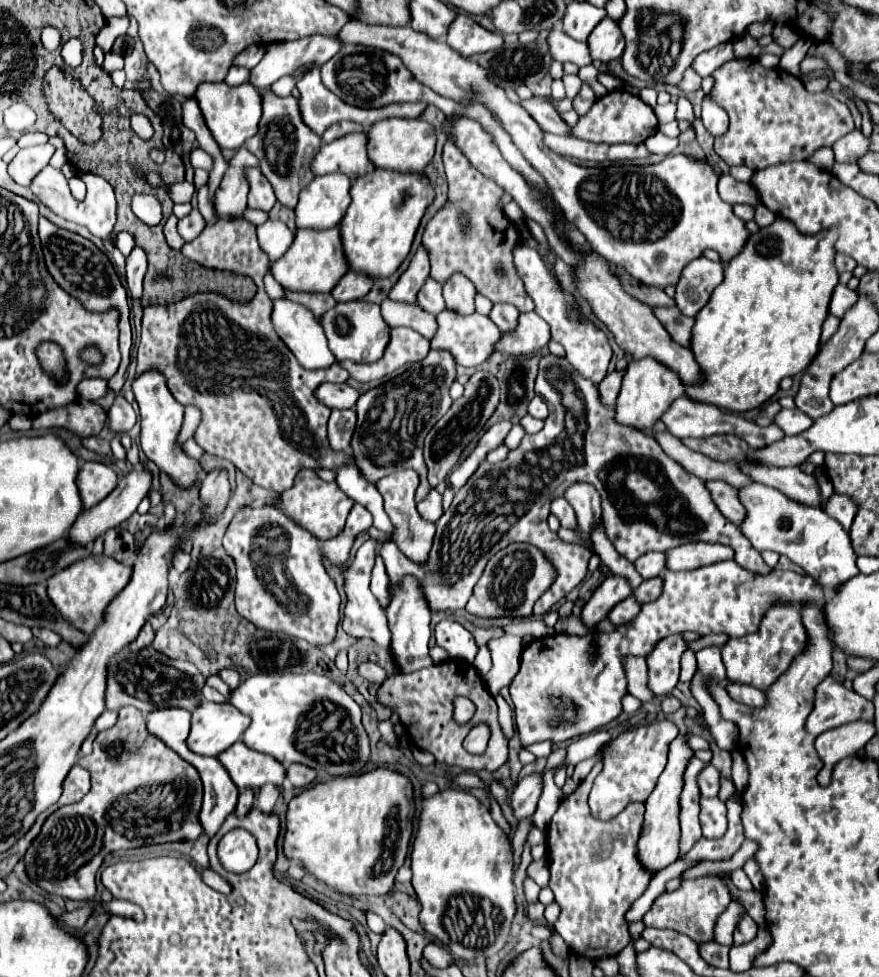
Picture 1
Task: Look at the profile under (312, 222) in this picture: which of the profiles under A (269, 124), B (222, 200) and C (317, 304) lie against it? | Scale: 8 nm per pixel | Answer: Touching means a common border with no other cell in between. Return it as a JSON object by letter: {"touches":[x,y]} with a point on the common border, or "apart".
{"A":{"touches":[301,191]},"B":"apart","C":"apart"}

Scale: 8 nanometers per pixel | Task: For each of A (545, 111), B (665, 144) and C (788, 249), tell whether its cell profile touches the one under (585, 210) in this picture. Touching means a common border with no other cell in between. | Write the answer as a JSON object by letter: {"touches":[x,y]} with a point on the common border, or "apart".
{"A":{"touches":[532,117]},"B":{"touches":[668,154]},"C":{"touches":[740,250]}}

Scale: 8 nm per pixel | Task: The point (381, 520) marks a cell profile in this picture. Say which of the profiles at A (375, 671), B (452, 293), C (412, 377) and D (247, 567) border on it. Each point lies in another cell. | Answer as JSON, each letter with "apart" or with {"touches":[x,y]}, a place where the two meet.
{"A":"apart","B":"apart","C":{"touches":[363,475]},"D":{"touches":[367,510]}}

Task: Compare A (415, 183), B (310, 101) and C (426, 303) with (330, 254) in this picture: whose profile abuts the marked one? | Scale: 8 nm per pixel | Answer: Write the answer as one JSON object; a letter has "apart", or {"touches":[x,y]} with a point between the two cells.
{"A":{"touches":[342,248]},"B":"apart","C":"apart"}

